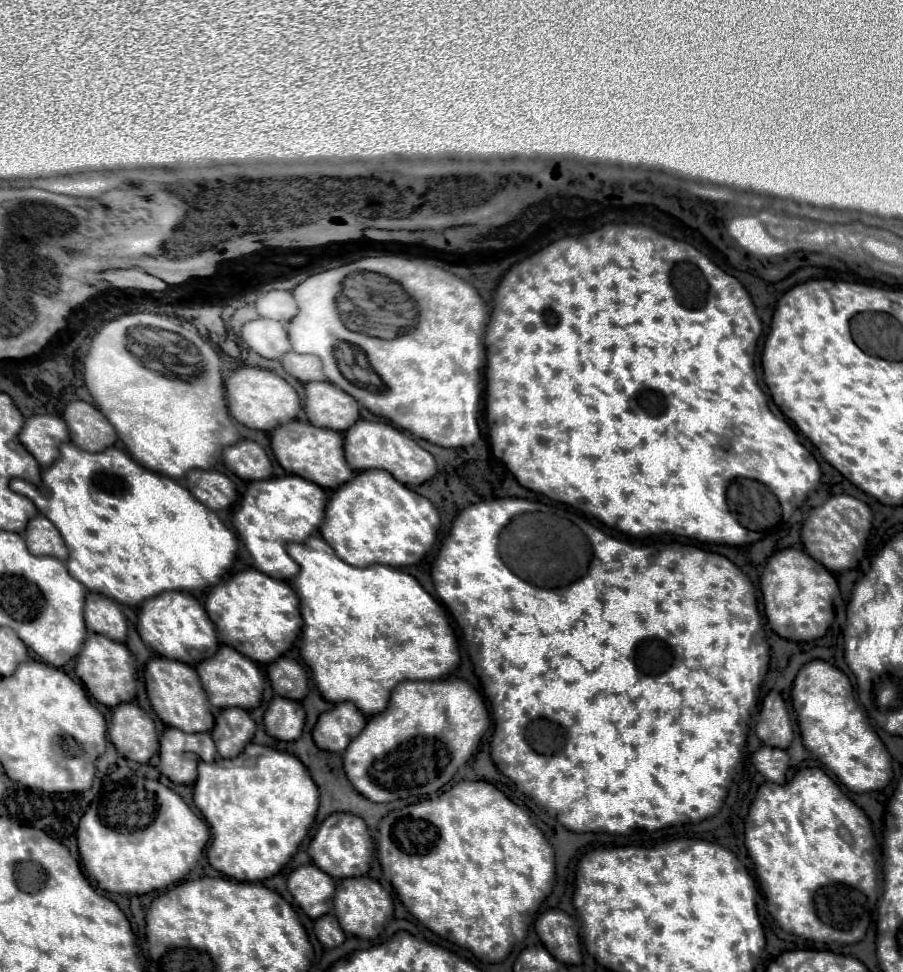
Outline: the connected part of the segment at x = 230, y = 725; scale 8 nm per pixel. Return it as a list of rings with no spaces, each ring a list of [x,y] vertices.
[[[224,708],[216,716],[212,738],[222,758],[238,756],[254,736],[254,720],[242,708]]]

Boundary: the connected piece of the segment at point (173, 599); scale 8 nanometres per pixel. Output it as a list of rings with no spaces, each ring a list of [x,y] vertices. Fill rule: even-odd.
[[[166,592],[146,600],[140,608],[138,634],[144,644],[148,644],[160,656],[192,666],[204,658],[210,658],[218,650],[214,624],[210,622],[204,606],[188,592]]]

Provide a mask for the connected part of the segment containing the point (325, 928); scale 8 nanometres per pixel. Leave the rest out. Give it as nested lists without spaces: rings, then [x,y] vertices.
[[[334,914],[320,916],[320,918],[314,922],[314,932],[316,932],[316,938],[318,938],[326,948],[342,946],[342,942],[344,942],[344,932],[342,932],[342,928],[338,926],[338,920],[334,918]]]

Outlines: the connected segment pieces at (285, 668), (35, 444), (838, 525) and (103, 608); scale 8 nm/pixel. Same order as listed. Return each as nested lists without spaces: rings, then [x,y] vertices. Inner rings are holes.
[[[278,658],[268,666],[268,678],[276,694],[290,698],[290,700],[302,700],[308,694],[308,682],[304,668],[292,660],[292,658]]]
[[[30,416],[18,434],[40,466],[50,466],[58,458],[58,446],[68,440],[68,426],[60,416]]]
[[[848,494],[831,495],[829,499],[808,513],[802,528],[804,550],[818,562],[822,562],[830,572],[844,572],[854,568],[864,557],[866,536],[872,527],[872,513],[862,500]],[[856,514],[862,514],[866,522],[860,522]]]
[[[98,592],[86,594],[84,620],[88,630],[92,632],[106,634],[108,638],[114,638],[116,642],[126,640],[126,616],[122,614],[120,606],[114,600]]]

